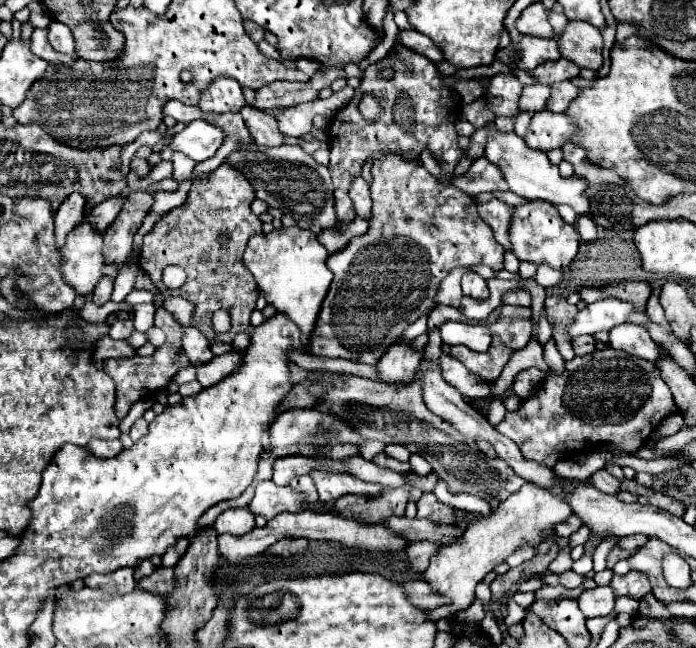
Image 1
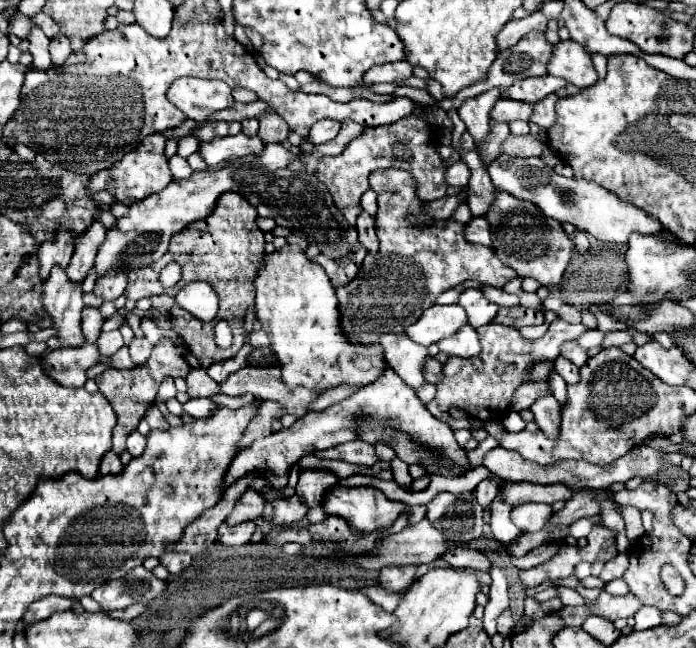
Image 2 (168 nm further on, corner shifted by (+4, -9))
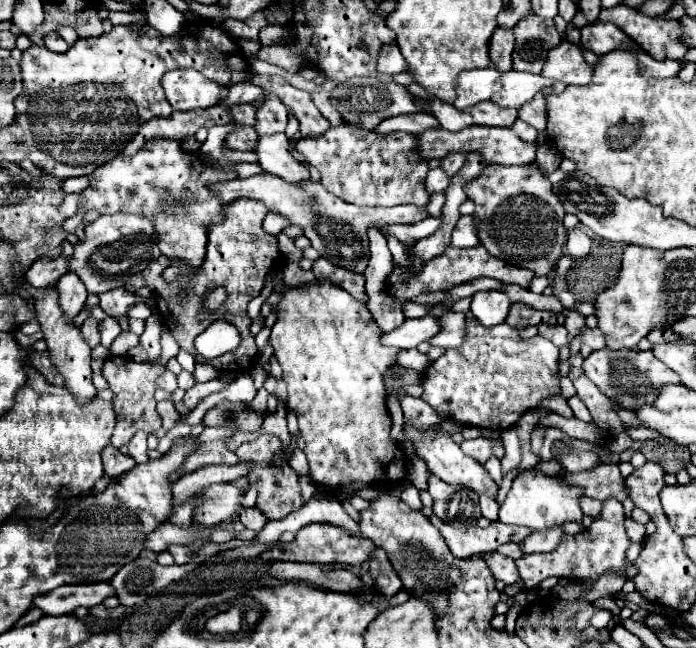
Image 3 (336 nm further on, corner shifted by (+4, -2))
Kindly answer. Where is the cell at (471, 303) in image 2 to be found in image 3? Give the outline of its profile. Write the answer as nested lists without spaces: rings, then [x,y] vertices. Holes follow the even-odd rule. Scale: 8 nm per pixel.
[[[479,291],[471,297],[471,313],[485,327],[503,323],[509,305],[511,301],[507,299],[507,295],[503,295],[503,291]]]

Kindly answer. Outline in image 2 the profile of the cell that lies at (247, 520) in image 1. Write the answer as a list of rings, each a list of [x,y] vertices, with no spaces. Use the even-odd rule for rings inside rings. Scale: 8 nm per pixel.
[[[243,522],[243,524],[237,524],[237,526],[223,524],[223,526],[219,526],[219,542],[225,544],[225,546],[249,544],[255,528],[257,528],[255,522]]]

